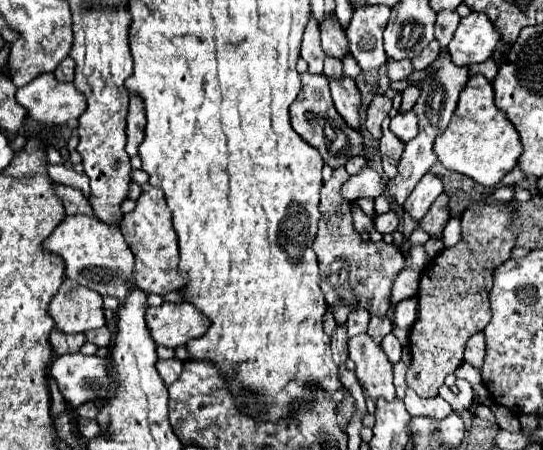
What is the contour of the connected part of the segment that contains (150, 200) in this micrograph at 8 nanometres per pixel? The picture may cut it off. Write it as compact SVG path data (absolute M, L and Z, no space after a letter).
M149 183L143 185L141 197L137 199L137 207L123 217L119 227L135 255L133 279L145 293L165 295L171 291L179 291L179 287L183 287L183 283L187 283L187 279L183 279L183 275L179 275L179 269L177 269L179 251L177 251L175 229L173 229L173 221L171 221L171 211L169 211L160 189Z

